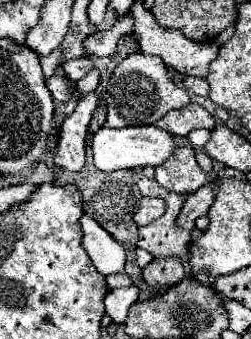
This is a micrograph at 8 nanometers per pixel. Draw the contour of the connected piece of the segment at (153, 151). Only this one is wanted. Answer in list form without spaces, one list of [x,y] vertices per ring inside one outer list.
[[[101,126],[91,136],[89,146],[93,154],[93,164],[99,170],[111,172],[111,170],[121,170],[121,168],[143,168],[143,166],[163,164],[173,154],[175,142],[173,142],[173,136],[165,134],[157,126],[127,126],[127,128]]]

